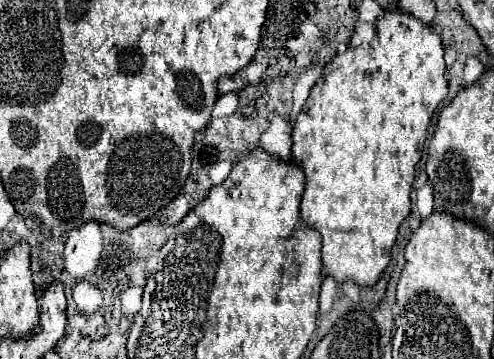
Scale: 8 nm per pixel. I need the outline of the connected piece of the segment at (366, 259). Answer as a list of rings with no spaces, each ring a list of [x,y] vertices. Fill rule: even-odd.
[[[384,10],[382,16],[378,16],[374,22],[356,22],[354,24],[354,34],[348,42],[348,50],[342,54],[336,54],[322,70],[322,76],[314,84],[304,108],[300,110],[296,122],[294,122],[294,144],[292,144],[292,160],[302,166],[306,174],[306,190],[300,200],[300,214],[304,222],[310,228],[316,228],[322,234],[322,262],[324,262],[324,272],[338,282],[344,280],[354,280],[358,286],[372,286],[384,272],[384,268],[390,262],[390,248],[396,240],[398,228],[402,220],[410,212],[410,192],[412,192],[412,182],[414,182],[414,166],[422,158],[422,146],[428,136],[428,126],[432,120],[432,114],[436,106],[446,98],[448,94],[448,82],[446,82],[446,64],[444,64],[444,46],[440,34],[434,32],[434,28],[416,16],[402,12],[402,10]]]

